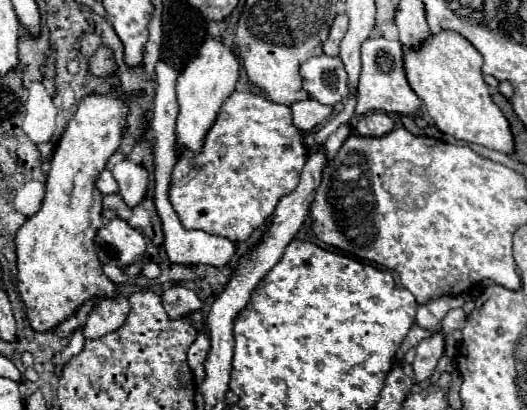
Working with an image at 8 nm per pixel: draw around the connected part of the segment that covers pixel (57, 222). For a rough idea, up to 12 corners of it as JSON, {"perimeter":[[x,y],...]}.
{"perimeter":[[84,96],[56,144],[42,208],[16,232],[18,292],[36,332],[92,296],[96,180],[126,100]]}

